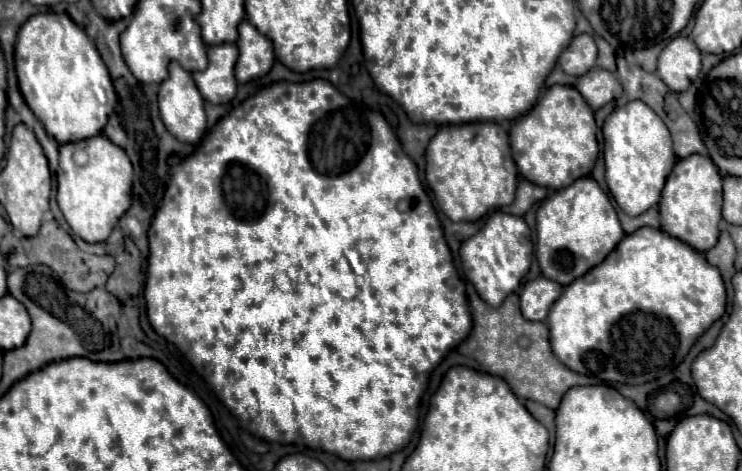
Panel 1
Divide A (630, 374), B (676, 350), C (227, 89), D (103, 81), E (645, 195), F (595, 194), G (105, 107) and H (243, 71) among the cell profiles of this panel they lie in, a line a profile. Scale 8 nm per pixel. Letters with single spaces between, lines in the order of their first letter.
A B
C
D G
E
F
H

